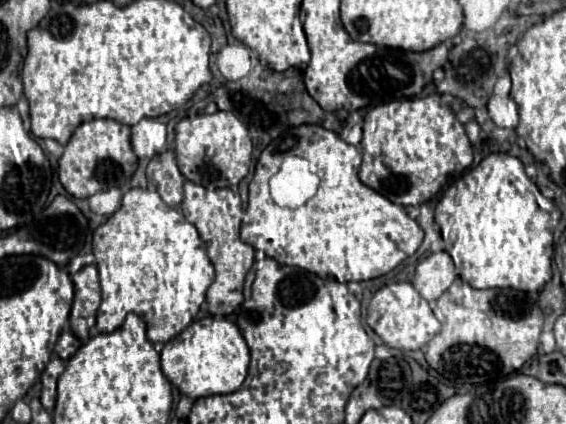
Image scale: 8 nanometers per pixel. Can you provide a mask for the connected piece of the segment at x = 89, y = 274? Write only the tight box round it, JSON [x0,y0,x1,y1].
[70,267,100,341]

